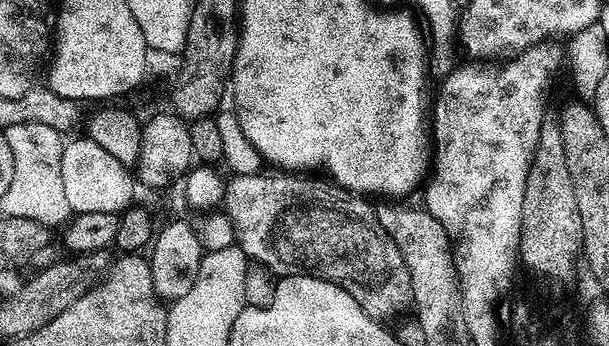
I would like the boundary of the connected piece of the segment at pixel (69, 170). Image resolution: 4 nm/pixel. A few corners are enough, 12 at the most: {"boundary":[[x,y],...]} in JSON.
{"boundary":[[93,138],[61,154],[73,213],[121,213],[135,179]]}

